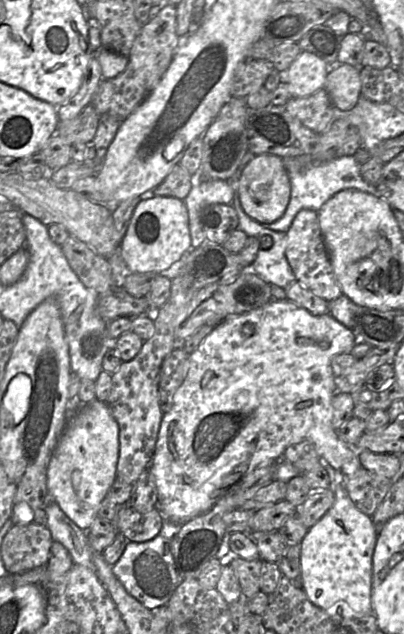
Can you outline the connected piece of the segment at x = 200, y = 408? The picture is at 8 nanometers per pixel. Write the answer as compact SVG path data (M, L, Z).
M273 299L263 307L230 316L215 326L197 349L189 355L189 369L186 378L175 393L171 409L163 415L155 453L149 465L158 492L157 508L164 521L183 525L194 517L209 511L230 486L239 482L256 468L278 462L282 459L287 446L304 440L312 442L321 460L340 471L344 476L350 476L359 470L362 466L357 450L341 441L337 430L332 426L332 398L336 393L336 385L331 369L332 358L337 354L350 353L357 342L354 332L339 323L330 313L314 316L289 300Z

